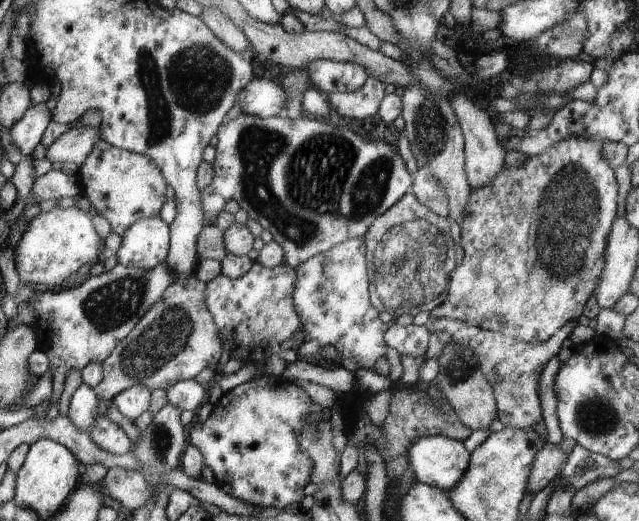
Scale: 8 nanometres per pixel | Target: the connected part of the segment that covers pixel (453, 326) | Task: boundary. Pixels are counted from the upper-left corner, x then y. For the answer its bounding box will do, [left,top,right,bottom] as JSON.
[428,318,577,443]

